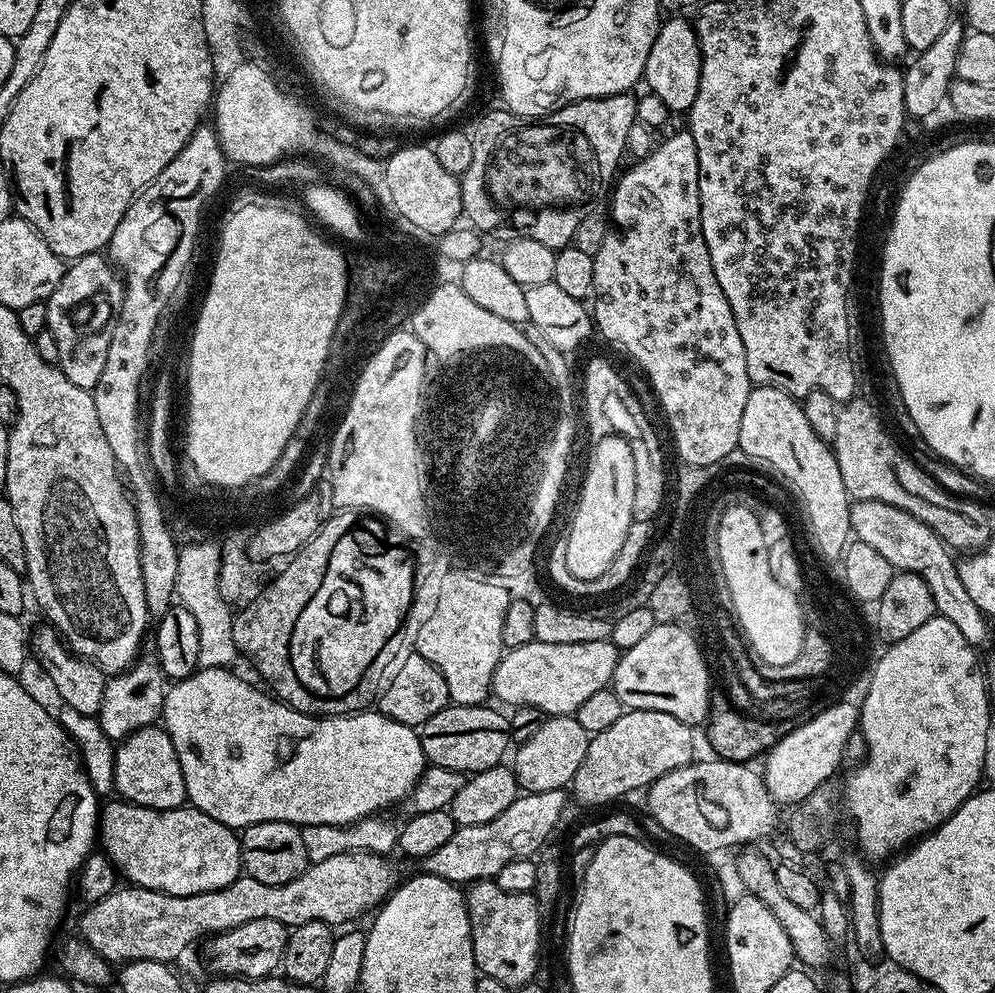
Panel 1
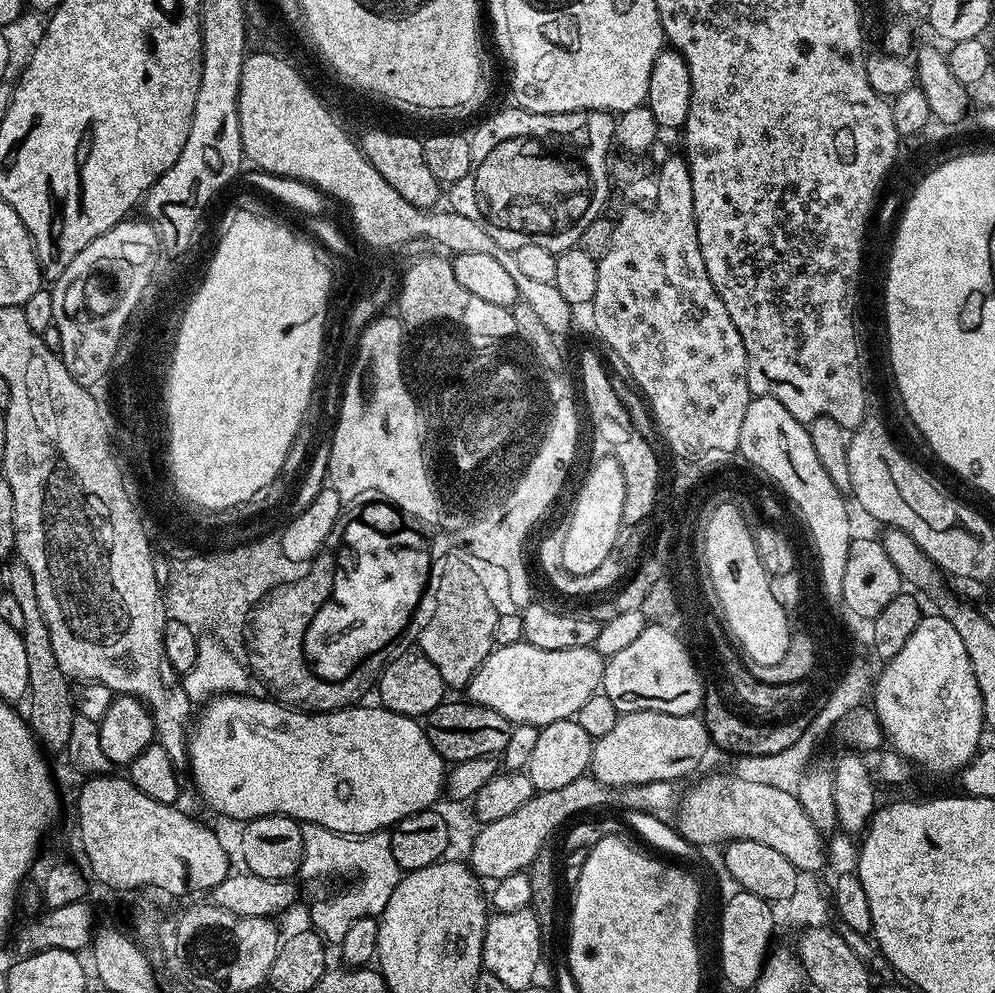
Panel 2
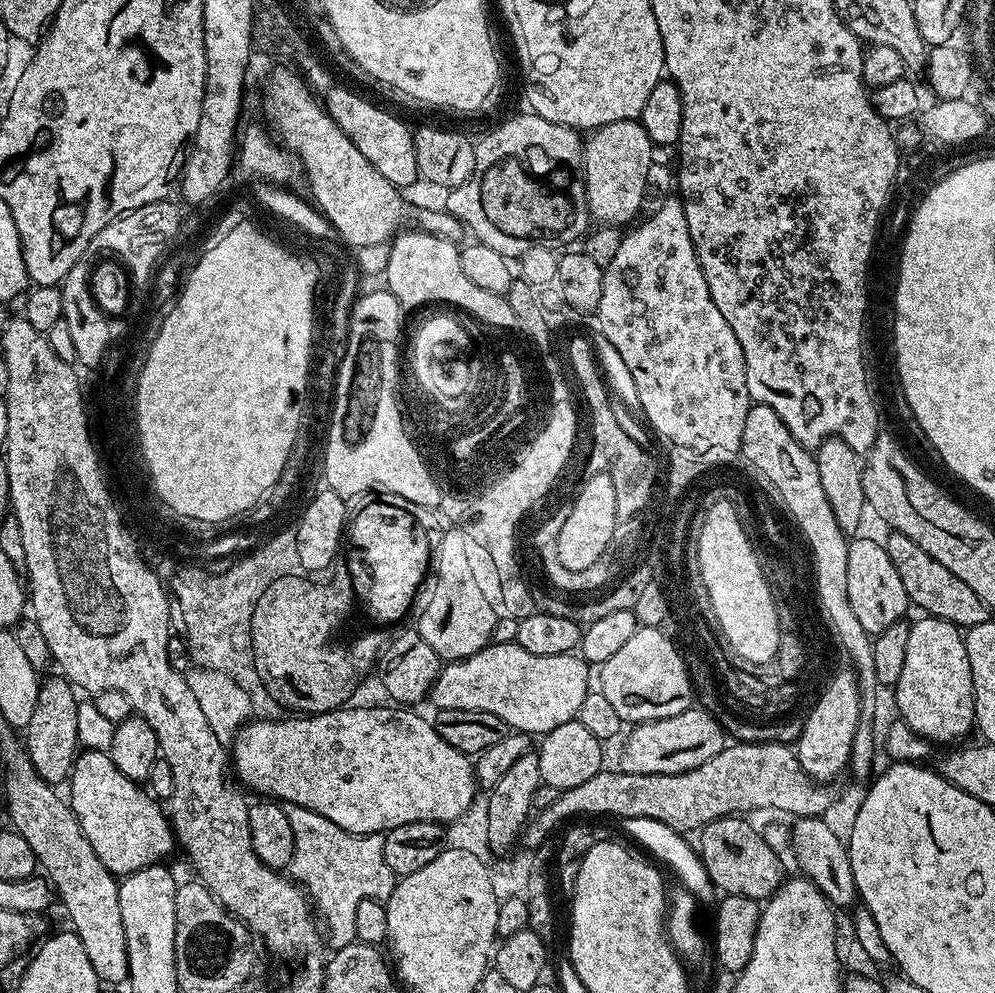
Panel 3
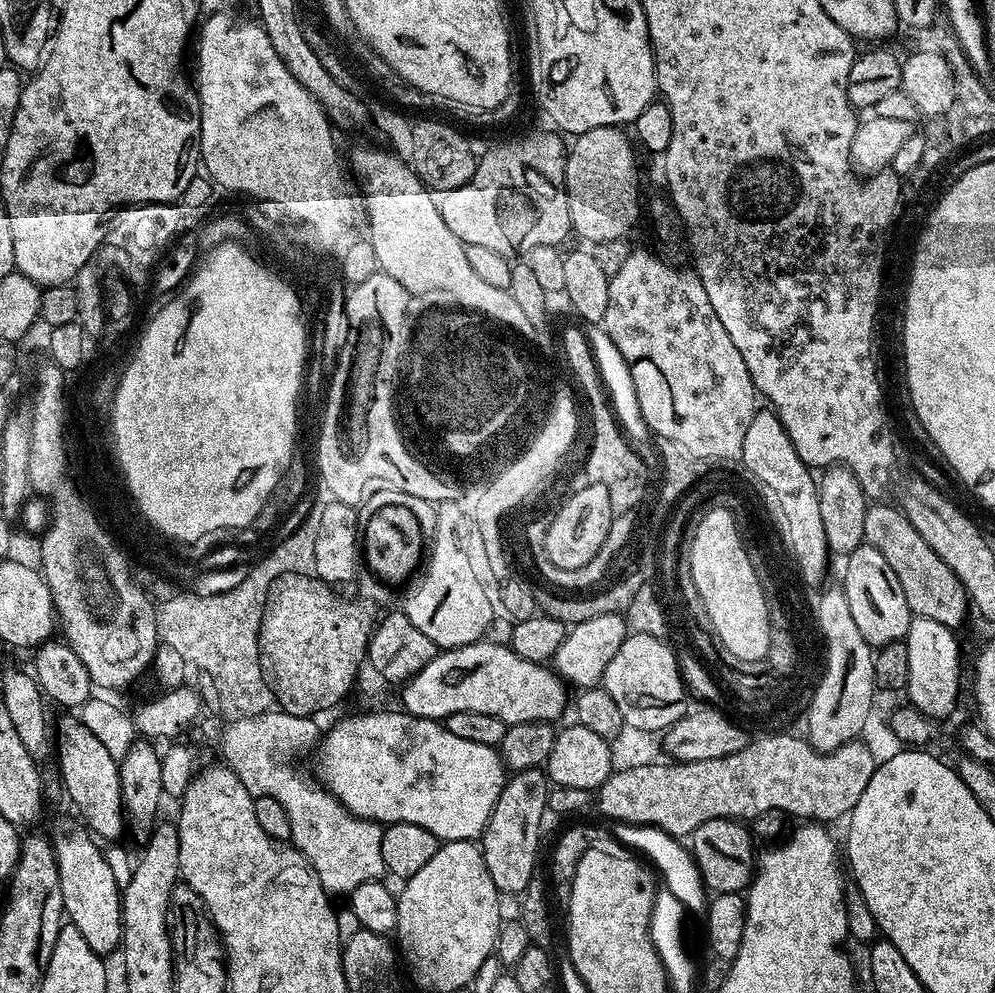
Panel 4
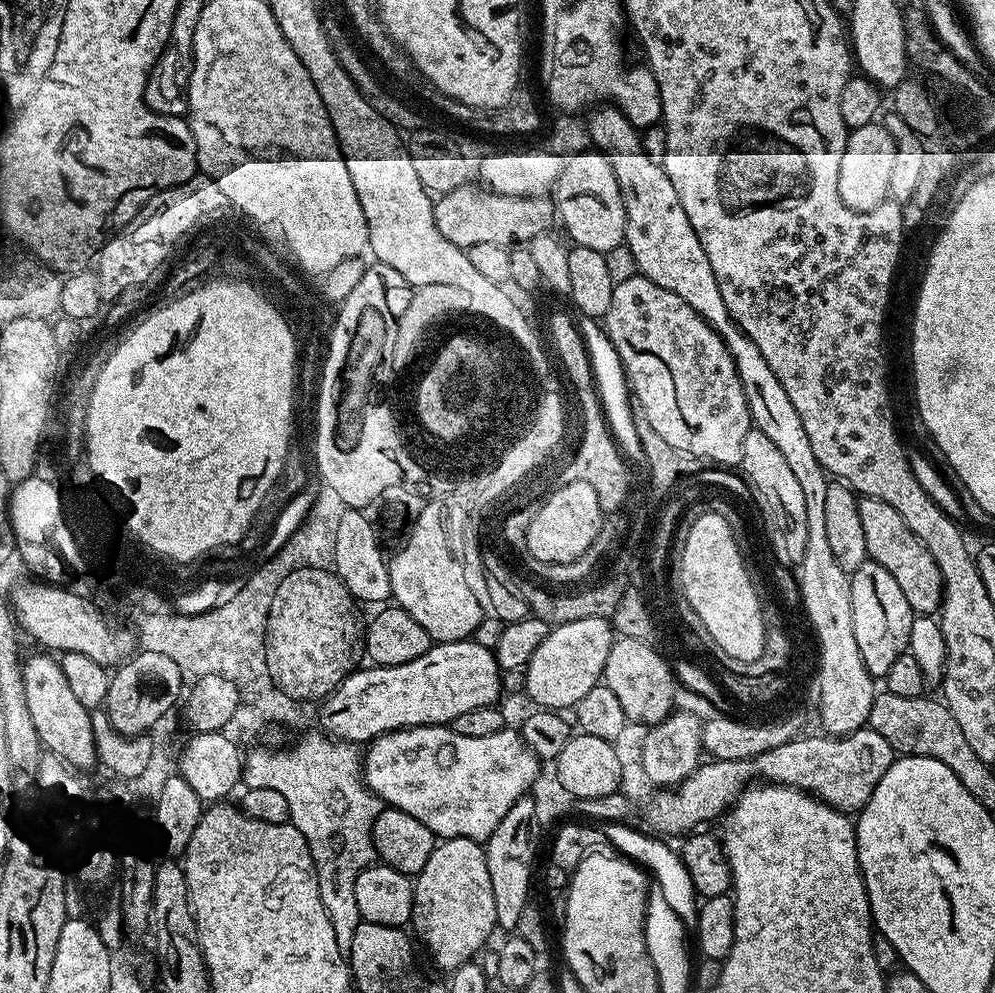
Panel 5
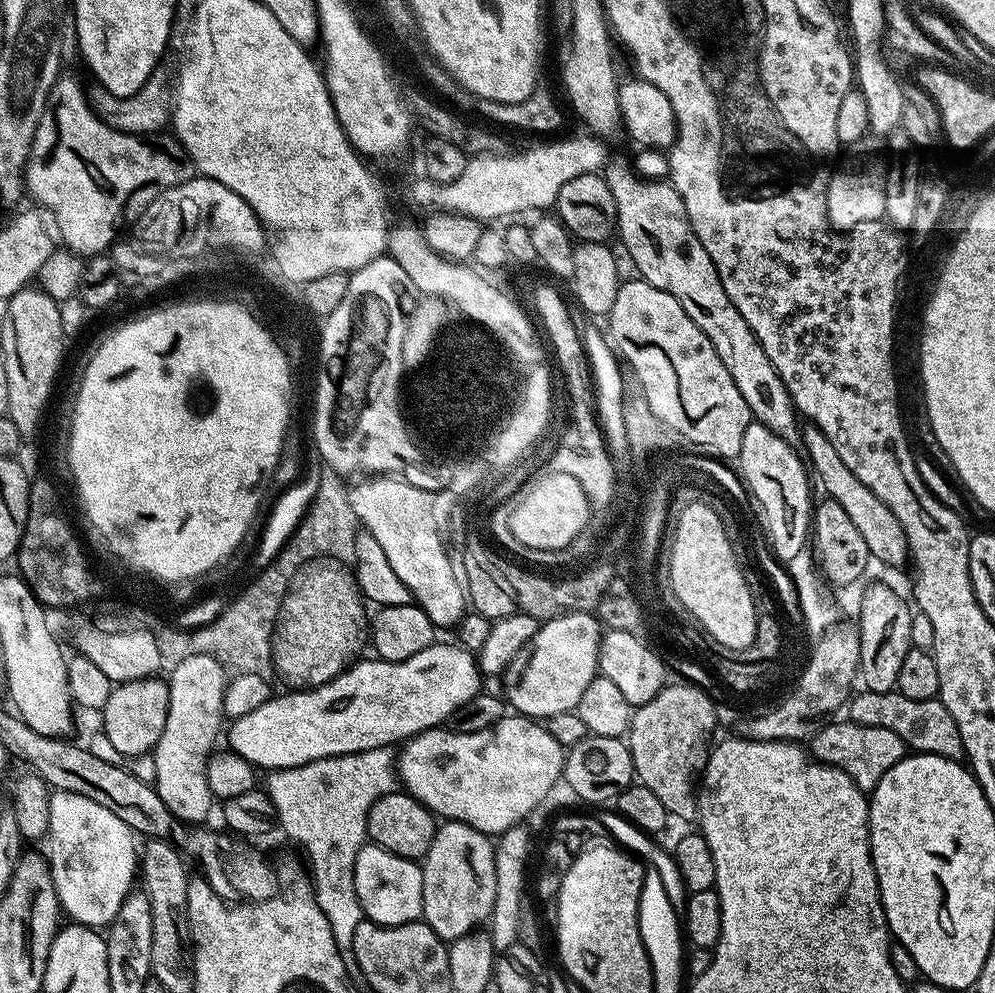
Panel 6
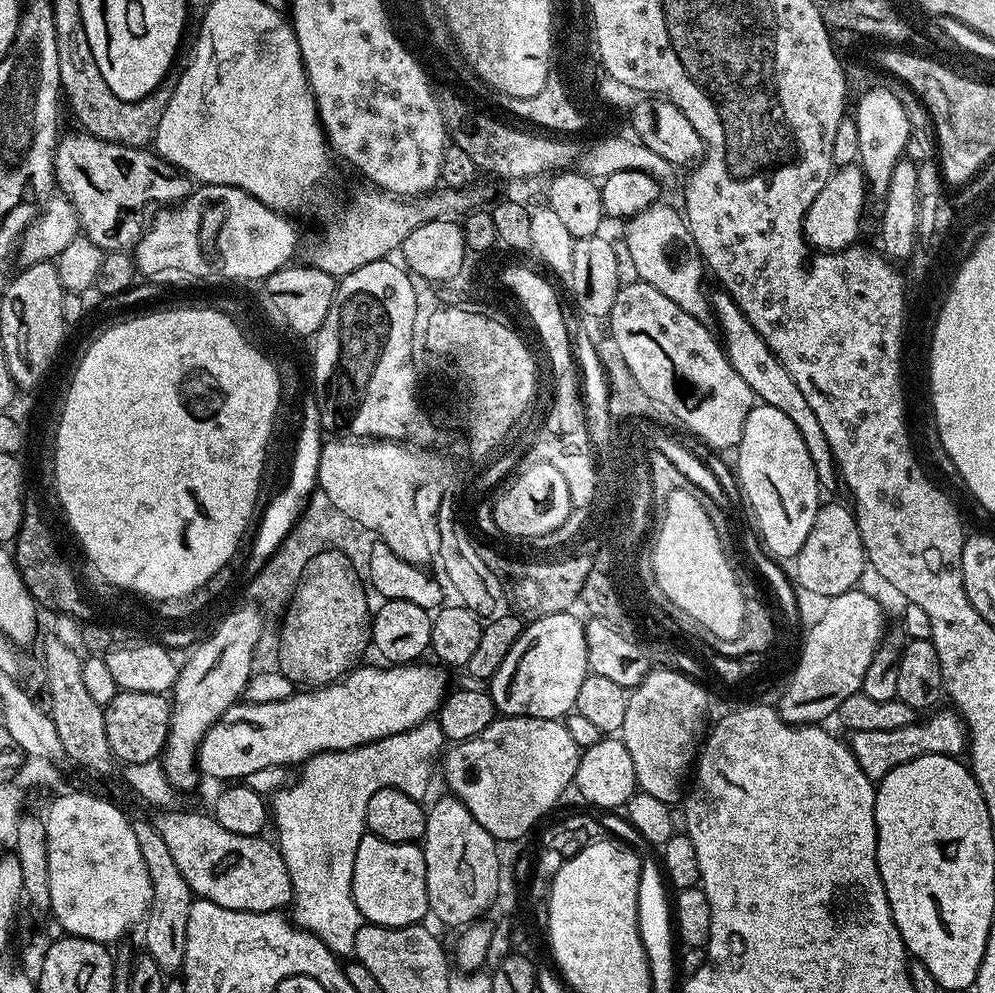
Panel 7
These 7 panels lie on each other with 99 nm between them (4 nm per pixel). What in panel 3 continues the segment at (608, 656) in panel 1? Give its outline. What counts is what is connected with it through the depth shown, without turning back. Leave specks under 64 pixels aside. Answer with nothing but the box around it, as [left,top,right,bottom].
[430,642,590,734]

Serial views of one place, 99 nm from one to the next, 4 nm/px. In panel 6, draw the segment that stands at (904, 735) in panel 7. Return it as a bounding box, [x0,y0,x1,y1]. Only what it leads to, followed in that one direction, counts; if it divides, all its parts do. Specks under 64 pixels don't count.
[810,718,906,794]

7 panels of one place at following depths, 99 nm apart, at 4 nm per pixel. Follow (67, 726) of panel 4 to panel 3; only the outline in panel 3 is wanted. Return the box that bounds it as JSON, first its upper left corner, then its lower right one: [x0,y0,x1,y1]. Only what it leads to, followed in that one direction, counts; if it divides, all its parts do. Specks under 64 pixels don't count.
[66,751,174,878]

